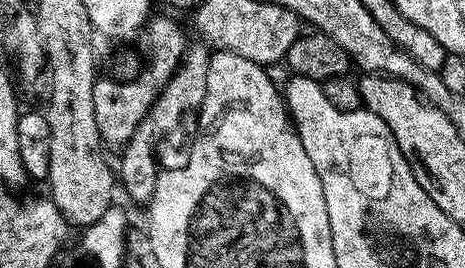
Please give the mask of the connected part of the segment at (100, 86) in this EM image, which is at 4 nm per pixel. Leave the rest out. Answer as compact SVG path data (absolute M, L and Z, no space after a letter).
M155 16L141 30L140 38L146 45L154 45L150 53L150 62L139 68L138 74L129 79L117 79L99 76L92 87L92 111L96 111L96 127L100 131L103 142L110 145L114 151L120 151L130 142L136 127L148 115L148 111L158 98L158 92L172 79L172 75L178 69L182 61L182 54L188 44L188 38L182 34L182 29L174 21L166 17Z

